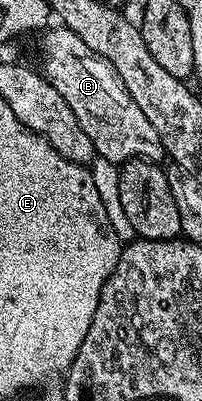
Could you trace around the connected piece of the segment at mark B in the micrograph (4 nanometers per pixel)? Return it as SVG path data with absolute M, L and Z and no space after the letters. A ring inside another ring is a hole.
M51 26L41 32L40 71L54 86L56 93L60 93L64 101L68 101L68 109L76 113L76 121L80 121L80 129L88 133L97 158L119 165L130 159L161 160L164 152L160 133L152 129L152 124L149 123L148 117L144 117L140 105L132 101L132 93L124 89L120 73L116 73L116 69L112 69L110 62L100 57L100 53L92 53L92 49L88 49L88 45L84 45L84 41L80 41L80 37L76 37L76 33L72 33L69 27L57 26Z

